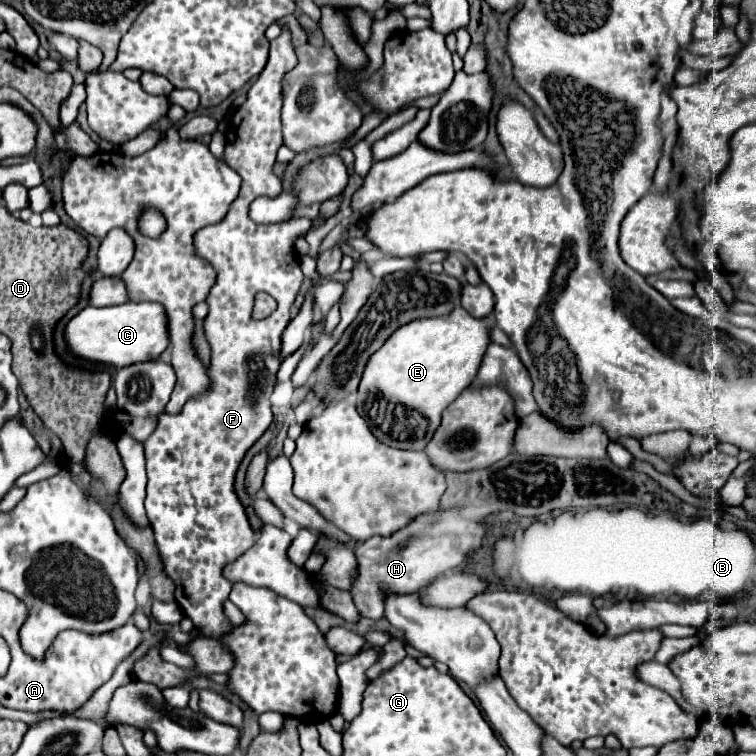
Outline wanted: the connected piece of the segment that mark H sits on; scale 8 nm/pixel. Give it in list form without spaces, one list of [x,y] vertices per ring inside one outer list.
[[[458,510],[432,512],[414,518],[406,528],[392,536],[372,536],[370,540],[356,546],[354,554],[358,560],[358,576],[352,582],[352,600],[364,616],[380,620],[384,616],[384,600],[392,594],[414,594],[422,590],[434,576],[450,572],[464,564],[468,552],[480,548],[484,526],[474,520],[458,516]]]

